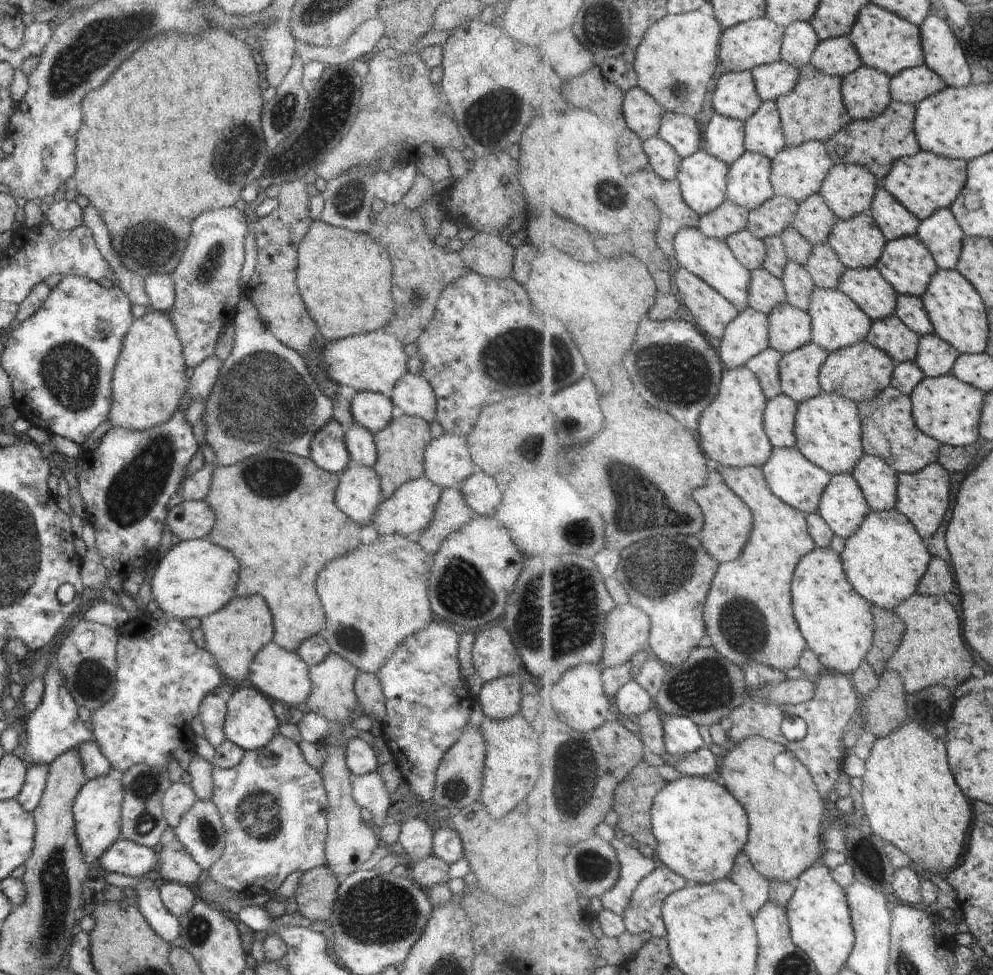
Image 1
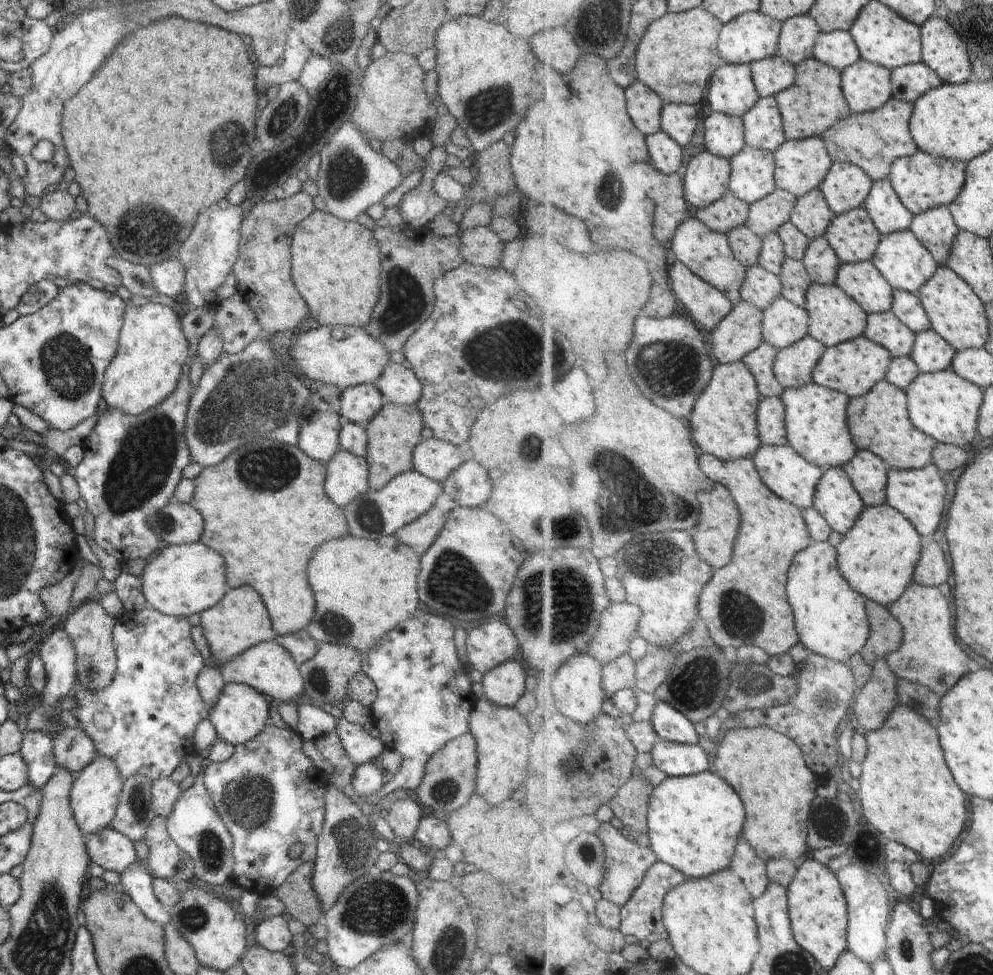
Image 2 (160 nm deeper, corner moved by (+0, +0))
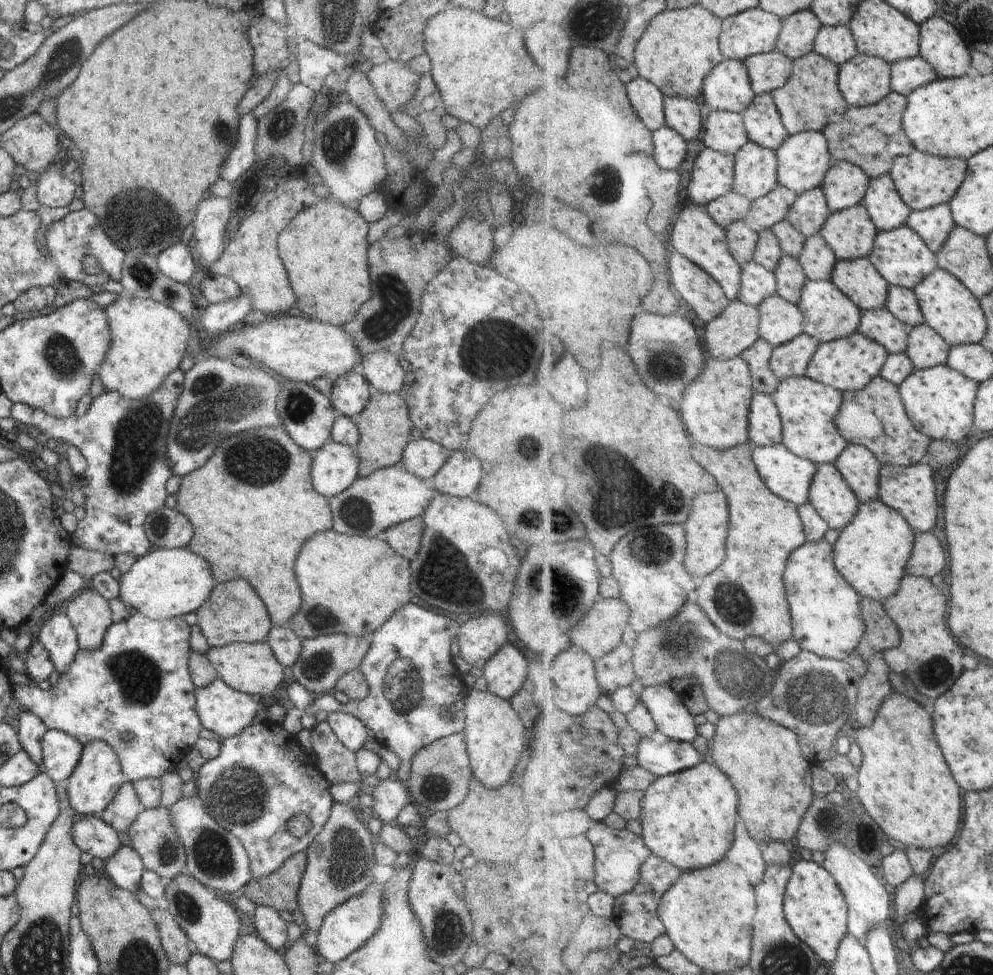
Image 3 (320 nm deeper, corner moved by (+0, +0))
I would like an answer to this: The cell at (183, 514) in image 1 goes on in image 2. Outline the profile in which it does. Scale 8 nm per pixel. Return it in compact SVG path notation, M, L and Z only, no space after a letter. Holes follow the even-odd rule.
M169 502L150 516L151 529L169 545L189 545L199 542L204 521L194 507L186 503Z

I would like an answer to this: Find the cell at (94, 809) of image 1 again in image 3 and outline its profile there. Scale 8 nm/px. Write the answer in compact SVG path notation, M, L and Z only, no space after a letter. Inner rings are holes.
M102 740L88 742L84 746L82 756L80 756L74 772L68 776L65 783L68 803L78 815L94 816L98 812L106 810L122 784L128 782L131 781L122 773L121 764L114 750Z

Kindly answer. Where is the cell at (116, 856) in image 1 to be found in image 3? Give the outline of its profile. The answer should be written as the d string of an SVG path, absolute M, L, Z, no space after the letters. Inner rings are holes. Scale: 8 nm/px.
M95 815L82 816L74 824L72 835L80 850L104 861L114 856L122 846L116 830Z

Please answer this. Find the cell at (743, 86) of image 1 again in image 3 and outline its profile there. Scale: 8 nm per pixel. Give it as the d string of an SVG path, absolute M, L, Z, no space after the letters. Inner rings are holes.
M724 60L706 80L704 100L711 110L744 114L756 98L749 67L742 60Z

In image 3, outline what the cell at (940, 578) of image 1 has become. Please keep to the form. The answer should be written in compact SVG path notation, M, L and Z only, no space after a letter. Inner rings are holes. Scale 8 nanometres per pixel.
M934 532L920 533L915 541L914 556L907 565L909 575L932 578L948 566L946 550Z

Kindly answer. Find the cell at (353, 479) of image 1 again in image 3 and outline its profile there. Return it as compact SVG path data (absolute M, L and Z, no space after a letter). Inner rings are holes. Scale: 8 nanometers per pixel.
M333 441L312 452L310 481L327 500L347 490L358 479L358 452Z

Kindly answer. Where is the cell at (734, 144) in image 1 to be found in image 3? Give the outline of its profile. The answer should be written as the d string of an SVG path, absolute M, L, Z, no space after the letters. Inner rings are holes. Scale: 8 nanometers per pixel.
M712 110L706 123L707 148L737 155L751 142L743 114Z

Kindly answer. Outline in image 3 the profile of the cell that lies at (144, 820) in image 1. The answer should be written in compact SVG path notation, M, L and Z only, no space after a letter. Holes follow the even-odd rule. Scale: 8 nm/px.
M123 783L110 806L95 816L104 820L116 832L128 832L136 818L144 812L145 807L136 796L136 788L128 783Z

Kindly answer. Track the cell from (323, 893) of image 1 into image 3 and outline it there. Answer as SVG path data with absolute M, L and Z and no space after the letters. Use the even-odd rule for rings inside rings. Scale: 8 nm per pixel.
M304 853L290 856L282 867L269 876L253 879L246 884L241 893L256 907L263 905L278 913L292 913L299 909L297 893L307 866Z

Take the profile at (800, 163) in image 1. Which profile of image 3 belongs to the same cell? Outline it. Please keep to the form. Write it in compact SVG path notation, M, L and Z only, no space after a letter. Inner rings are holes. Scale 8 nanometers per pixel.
M824 131L792 135L791 139L778 152L779 183L789 187L798 194L823 187L828 172L831 171L834 163L831 146Z

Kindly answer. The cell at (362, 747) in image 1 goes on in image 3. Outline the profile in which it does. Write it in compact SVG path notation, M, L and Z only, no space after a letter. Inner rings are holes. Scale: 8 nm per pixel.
M328 713L325 722L330 726L338 741L354 754L371 744L362 722L347 713Z

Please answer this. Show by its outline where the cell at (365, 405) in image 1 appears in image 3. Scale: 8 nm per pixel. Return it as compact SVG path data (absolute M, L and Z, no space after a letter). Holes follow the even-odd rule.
M358 370L346 372L334 378L331 396L331 406L344 417L352 417L365 408L371 386L361 376Z

